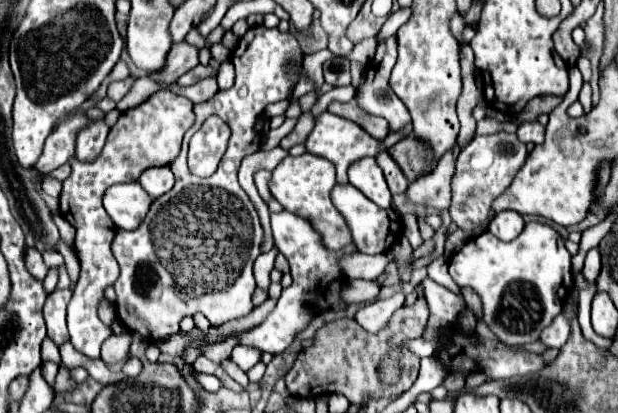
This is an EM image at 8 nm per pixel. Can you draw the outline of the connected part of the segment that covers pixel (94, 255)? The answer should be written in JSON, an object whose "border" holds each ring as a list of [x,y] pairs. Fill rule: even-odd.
{"border":[[[159,91],[141,105],[121,113],[119,121],[109,131],[101,155],[93,163],[81,163],[75,157],[71,159],[73,171],[63,181],[59,205],[61,215],[77,229],[75,245],[81,263],[81,277],[77,287],[73,289],[73,297],[67,307],[67,327],[73,347],[89,359],[97,359],[101,343],[109,335],[113,335],[113,331],[97,317],[97,307],[103,299],[105,287],[119,277],[119,265],[111,253],[111,243],[117,227],[103,209],[103,193],[115,183],[137,181],[139,175],[149,167],[169,165],[179,155],[183,135],[193,125],[193,119],[193,103],[189,99],[171,91]]]}

